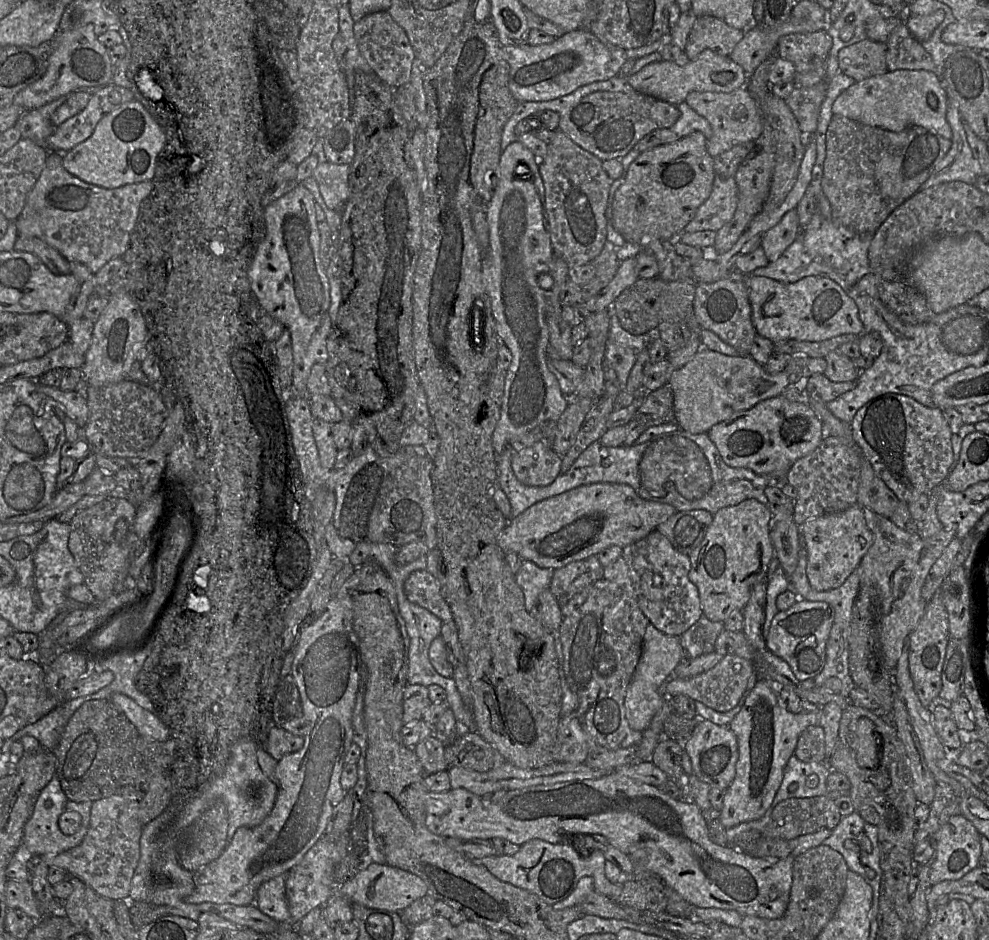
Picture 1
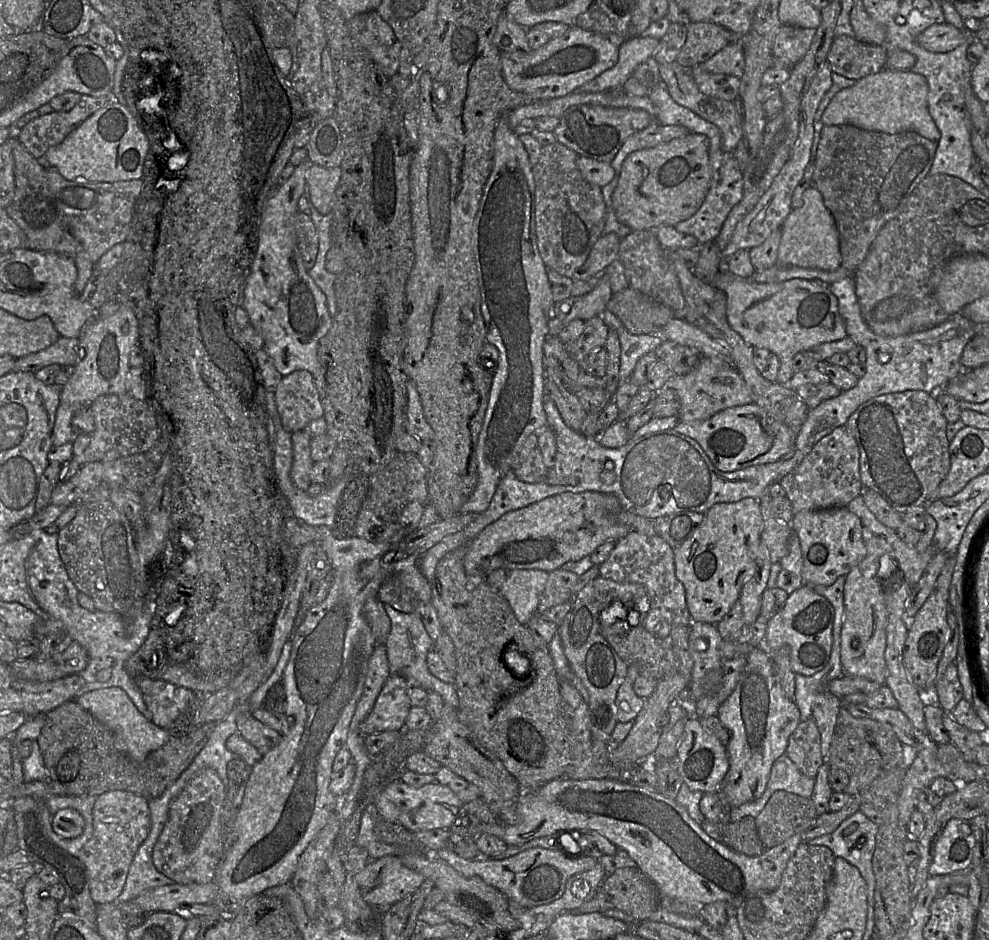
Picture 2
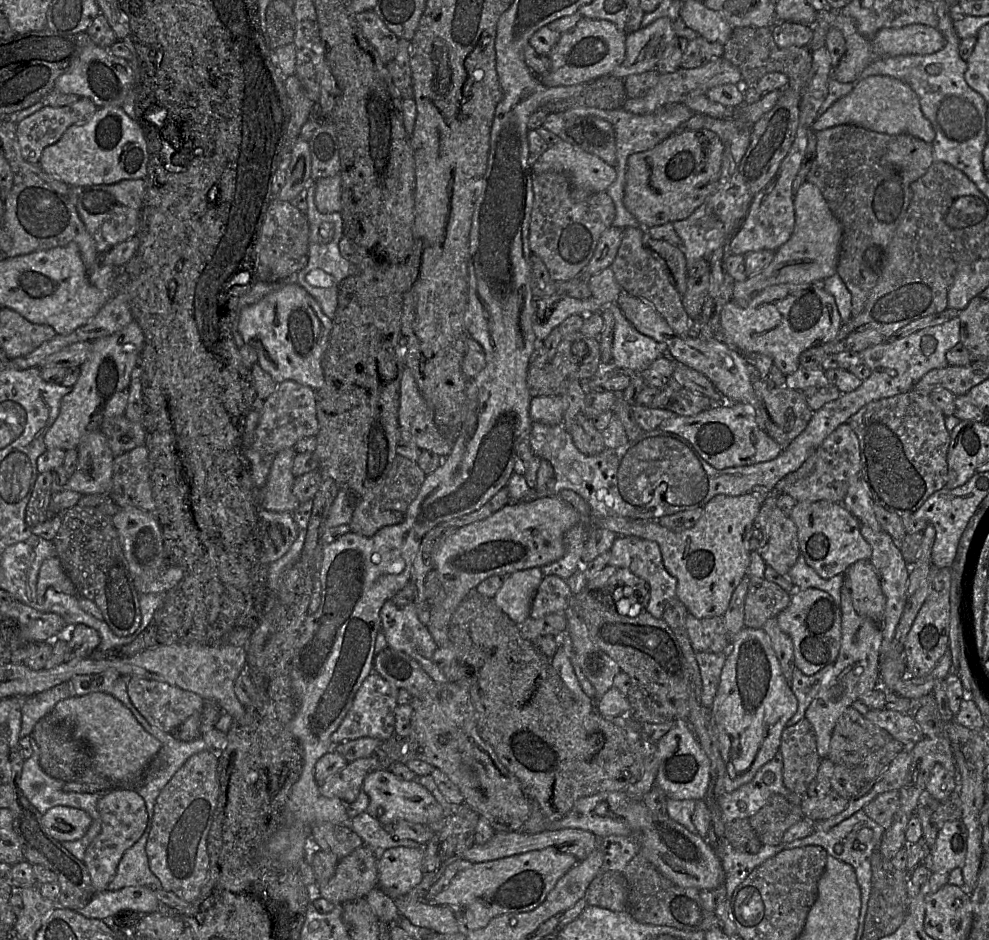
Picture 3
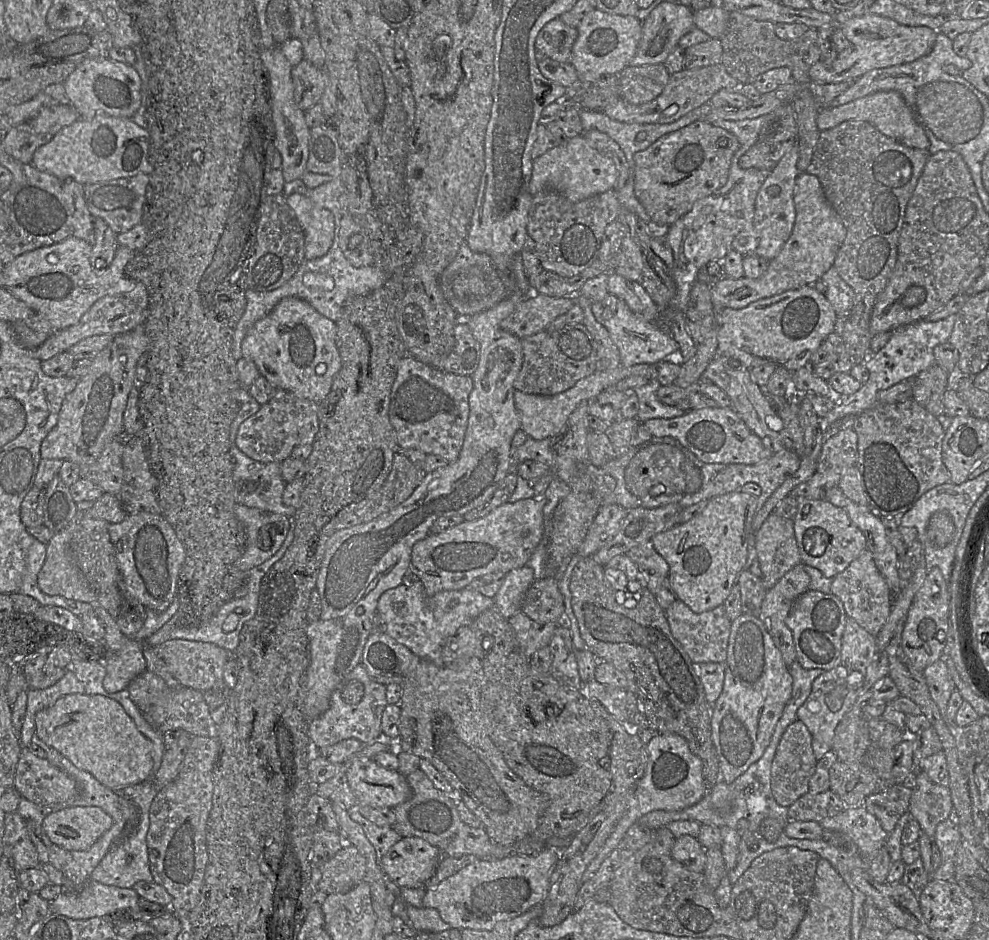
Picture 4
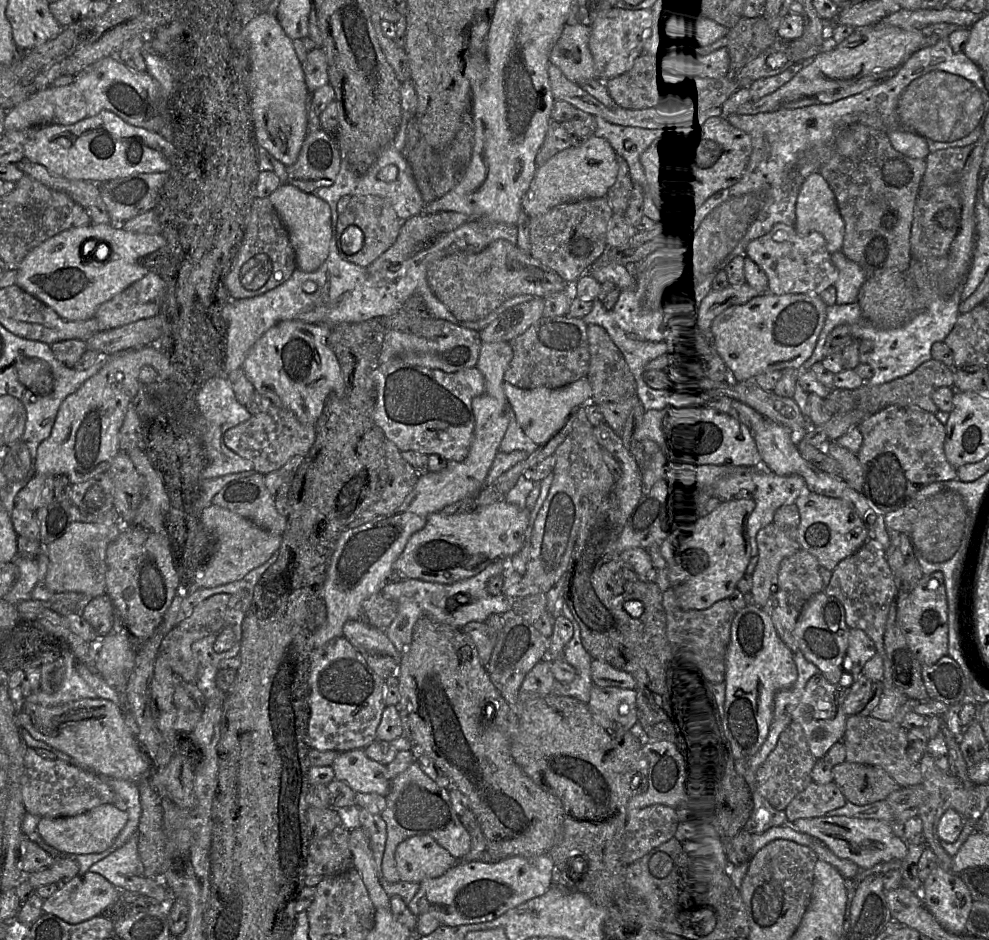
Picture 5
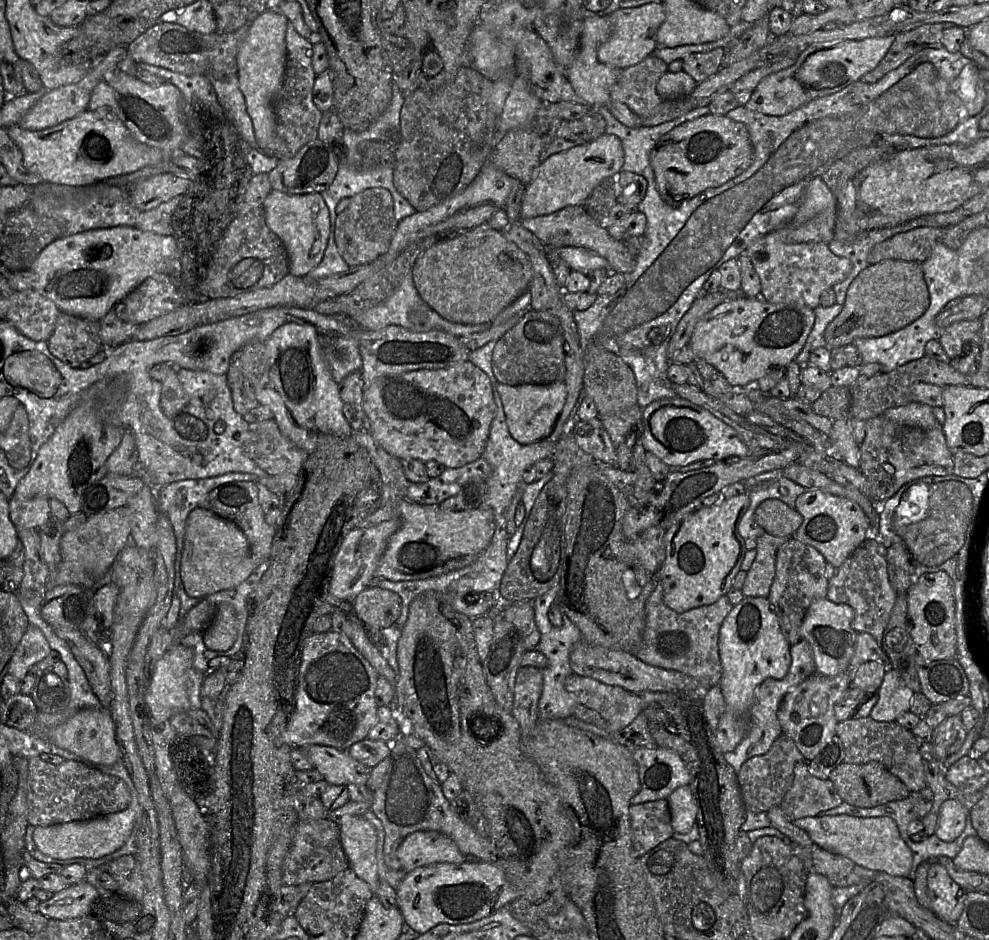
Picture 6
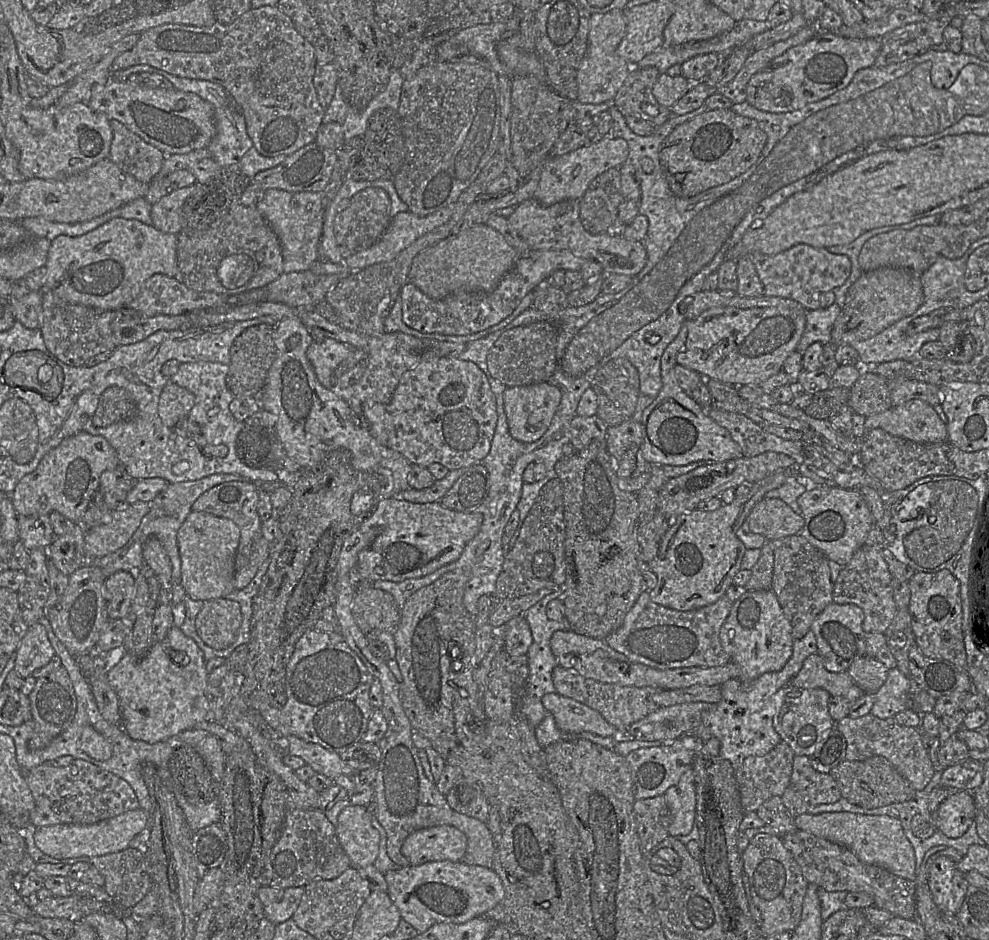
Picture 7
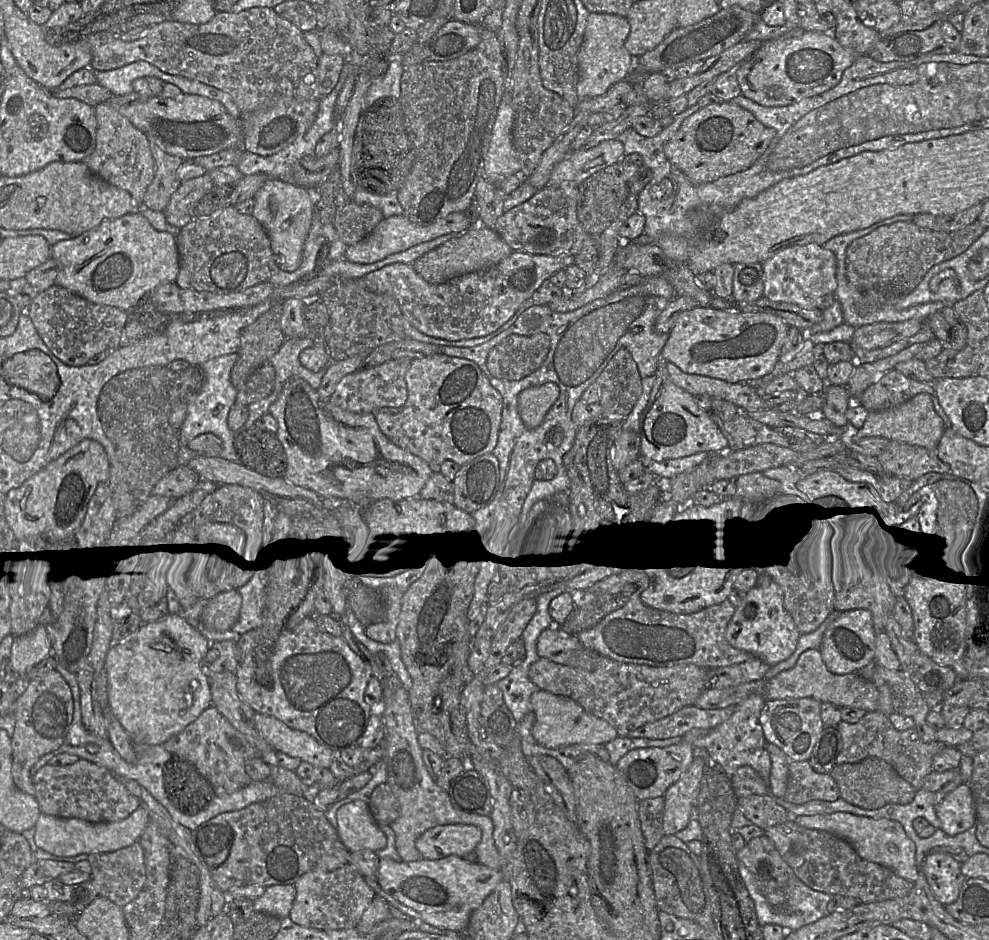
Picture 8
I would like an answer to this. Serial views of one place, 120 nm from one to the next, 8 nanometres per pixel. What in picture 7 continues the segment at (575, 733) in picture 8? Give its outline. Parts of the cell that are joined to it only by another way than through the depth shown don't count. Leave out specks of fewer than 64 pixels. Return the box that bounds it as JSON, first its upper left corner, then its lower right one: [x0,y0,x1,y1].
[542,692,617,737]

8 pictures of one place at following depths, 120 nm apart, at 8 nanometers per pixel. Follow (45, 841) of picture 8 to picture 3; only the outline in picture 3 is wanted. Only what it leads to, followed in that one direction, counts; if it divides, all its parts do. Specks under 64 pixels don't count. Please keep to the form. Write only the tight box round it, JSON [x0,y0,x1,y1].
[42,806,91,841]

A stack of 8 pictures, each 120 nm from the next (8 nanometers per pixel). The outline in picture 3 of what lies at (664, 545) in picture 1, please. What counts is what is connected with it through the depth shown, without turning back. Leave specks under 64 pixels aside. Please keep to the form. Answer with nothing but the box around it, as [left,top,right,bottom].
[608,536,677,618]

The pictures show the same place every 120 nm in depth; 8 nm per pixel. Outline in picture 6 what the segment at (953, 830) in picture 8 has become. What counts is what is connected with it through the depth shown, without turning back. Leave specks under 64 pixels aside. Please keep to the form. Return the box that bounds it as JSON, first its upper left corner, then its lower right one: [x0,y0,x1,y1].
[936,800,970,842]

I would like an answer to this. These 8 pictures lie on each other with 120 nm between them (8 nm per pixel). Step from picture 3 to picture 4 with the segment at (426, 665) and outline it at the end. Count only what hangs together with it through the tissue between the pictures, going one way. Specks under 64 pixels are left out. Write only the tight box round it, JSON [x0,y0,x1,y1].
[377,578,494,667]

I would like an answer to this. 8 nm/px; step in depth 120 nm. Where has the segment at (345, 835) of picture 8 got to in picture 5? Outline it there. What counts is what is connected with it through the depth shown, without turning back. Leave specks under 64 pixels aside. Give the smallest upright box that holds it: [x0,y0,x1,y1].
[349,828,390,909]

